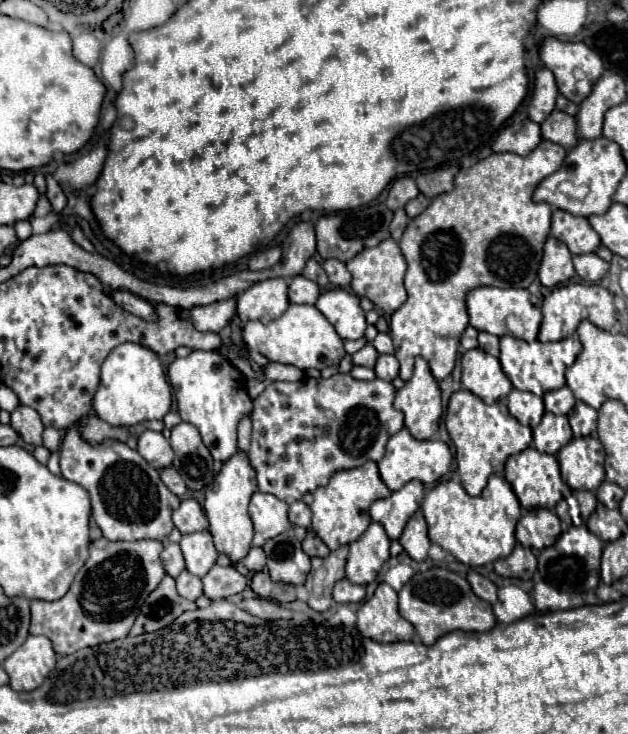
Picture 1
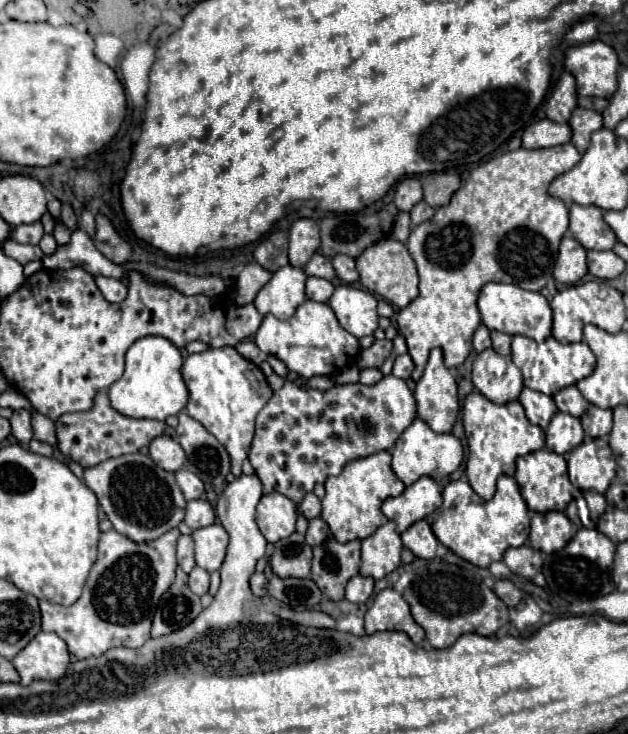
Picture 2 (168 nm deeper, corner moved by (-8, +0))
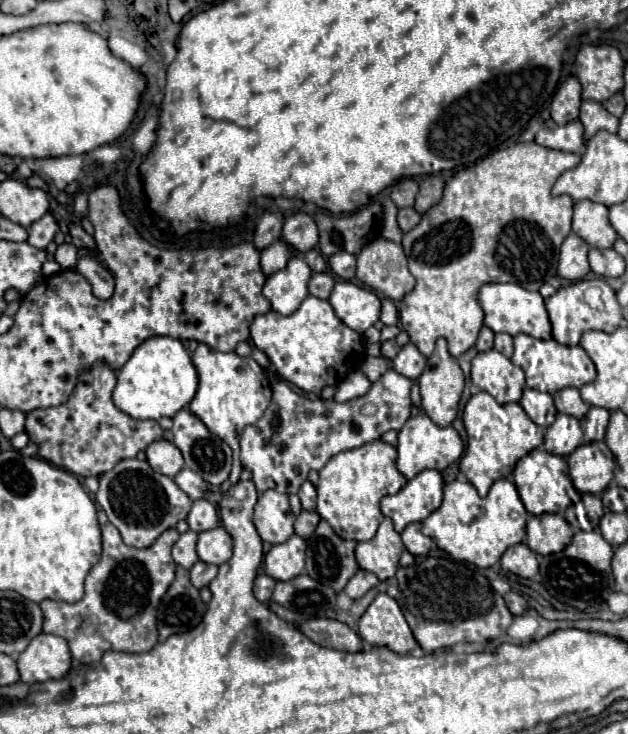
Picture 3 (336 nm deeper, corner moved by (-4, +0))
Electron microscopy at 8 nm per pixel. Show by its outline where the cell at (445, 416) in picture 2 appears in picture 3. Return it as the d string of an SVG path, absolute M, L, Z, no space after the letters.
M440 338L436 342L436 350L426 360L426 368L424 368L424 374L418 378L418 384L420 384L424 414L428 414L428 418L432 418L432 422L436 422L436 426L450 426L458 414L458 402L460 402L462 388L464 388L464 376L462 376L460 366L448 354L444 338Z

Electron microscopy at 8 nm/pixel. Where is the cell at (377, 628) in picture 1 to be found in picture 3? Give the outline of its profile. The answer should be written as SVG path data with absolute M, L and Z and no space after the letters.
M378 594L358 622L360 638L370 646L388 646L398 654L408 654L418 646L404 614L394 598Z

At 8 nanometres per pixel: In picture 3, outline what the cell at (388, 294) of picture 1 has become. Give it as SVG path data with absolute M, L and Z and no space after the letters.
M386 238L364 246L358 254L356 278L394 302L402 300L414 288L414 278L408 272L402 246Z

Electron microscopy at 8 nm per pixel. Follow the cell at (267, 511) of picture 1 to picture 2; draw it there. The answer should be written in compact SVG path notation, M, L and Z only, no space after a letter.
M282 494L262 496L256 508L256 522L268 542L288 538L296 526L296 504Z

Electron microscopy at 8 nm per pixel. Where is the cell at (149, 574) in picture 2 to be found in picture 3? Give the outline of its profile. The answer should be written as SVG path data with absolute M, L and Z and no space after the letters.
M110 522L102 526L102 556L98 564L92 566L92 570L86 576L86 592L84 598L76 604L66 604L66 602L54 602L54 600L44 600L40 602L42 612L44 612L44 632L60 636L68 642L72 656L82 662L82 664L96 664L100 662L102 654L108 650L118 650L118 652L148 652L158 638L156 632L156 608L160 604L160 598L166 594L168 586L174 580L174 560L170 556L170 548L176 542L180 534L176 528L166 530L152 546L148 548L134 548L122 542L120 532L116 526Z

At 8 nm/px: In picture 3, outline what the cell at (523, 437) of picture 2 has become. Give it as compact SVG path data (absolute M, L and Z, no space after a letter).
M488 392L474 394L464 408L464 428L468 434L466 454L460 460L460 472L466 476L470 484L478 490L484 498L490 486L500 480L508 478L516 466L516 462L526 456L530 450L538 448L544 442L544 432L536 426L522 410L520 404L496 404L496 400Z

